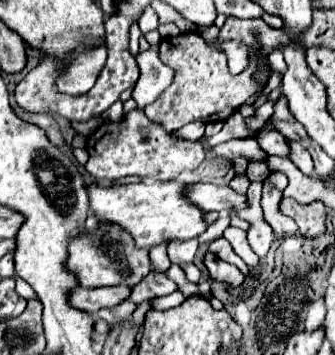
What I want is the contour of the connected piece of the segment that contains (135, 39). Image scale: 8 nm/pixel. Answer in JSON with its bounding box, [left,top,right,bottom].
[129,21,142,56]

